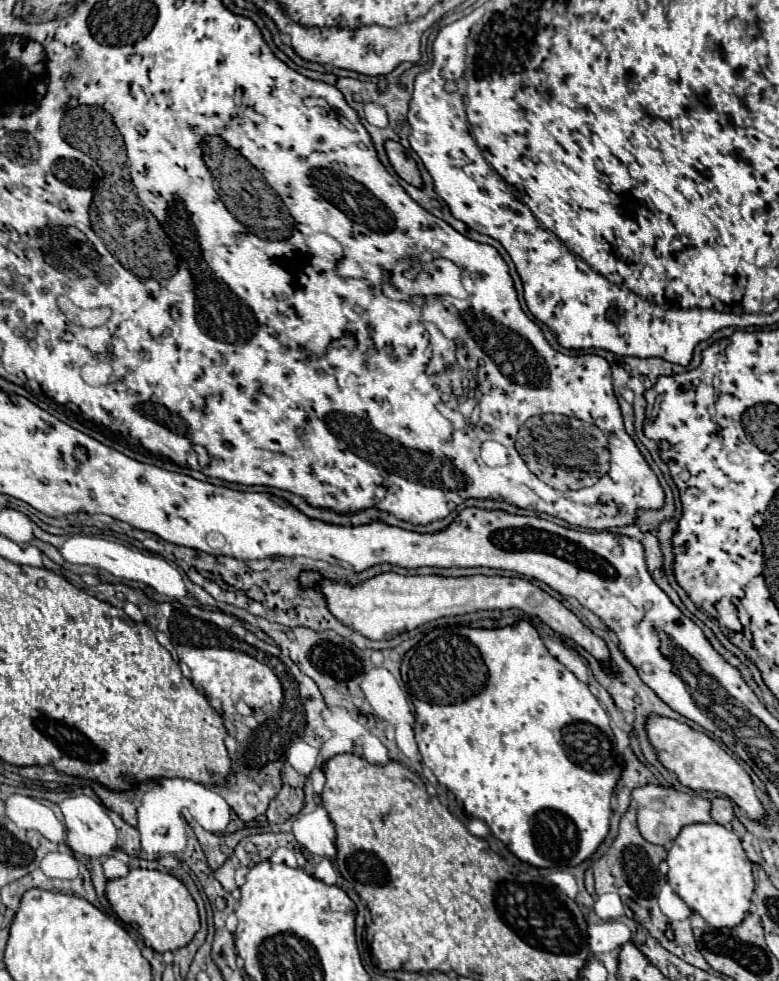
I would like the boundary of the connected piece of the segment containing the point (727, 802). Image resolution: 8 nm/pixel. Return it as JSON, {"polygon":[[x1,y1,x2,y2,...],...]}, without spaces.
{"polygon":[[715,797,711,801,711,817,719,825,729,825,733,817,733,803,729,797]]}

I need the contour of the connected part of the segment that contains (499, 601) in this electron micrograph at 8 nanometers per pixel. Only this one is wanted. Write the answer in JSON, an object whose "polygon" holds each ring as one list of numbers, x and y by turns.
{"polygon":[[301,571,297,577,301,589,317,587,325,597,329,611,347,627,365,635,367,639,391,639,403,631,411,631,427,621,445,615,465,615,481,609,521,609,529,615,537,615,553,631,573,639,577,645,587,649,595,659,607,661,609,651,601,637,587,629,579,617,575,617,557,599,541,591,537,585,523,577,503,577,503,575,471,575,471,577,445,577,445,575,399,575,393,571,379,573,363,583,351,585,345,581,333,581,317,571]]}

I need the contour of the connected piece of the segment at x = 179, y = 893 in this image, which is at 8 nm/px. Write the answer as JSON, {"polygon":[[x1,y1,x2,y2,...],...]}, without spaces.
{"polygon":[[131,869,127,877,107,883,107,899,119,919,131,927,137,925,145,945,157,953,177,951,189,945,199,931,199,913,191,893,179,879,169,873]]}

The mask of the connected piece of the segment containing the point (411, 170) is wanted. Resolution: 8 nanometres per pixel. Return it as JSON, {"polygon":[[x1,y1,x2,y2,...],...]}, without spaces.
{"polygon":[[389,139,389,141,385,141,385,151,387,151,387,157,389,157,395,173,397,173,403,181,407,181,407,183,411,183,411,185,415,185,415,187,421,187,421,175,419,175,417,163,415,163,415,159,407,153,407,149,405,149,401,143]]}

